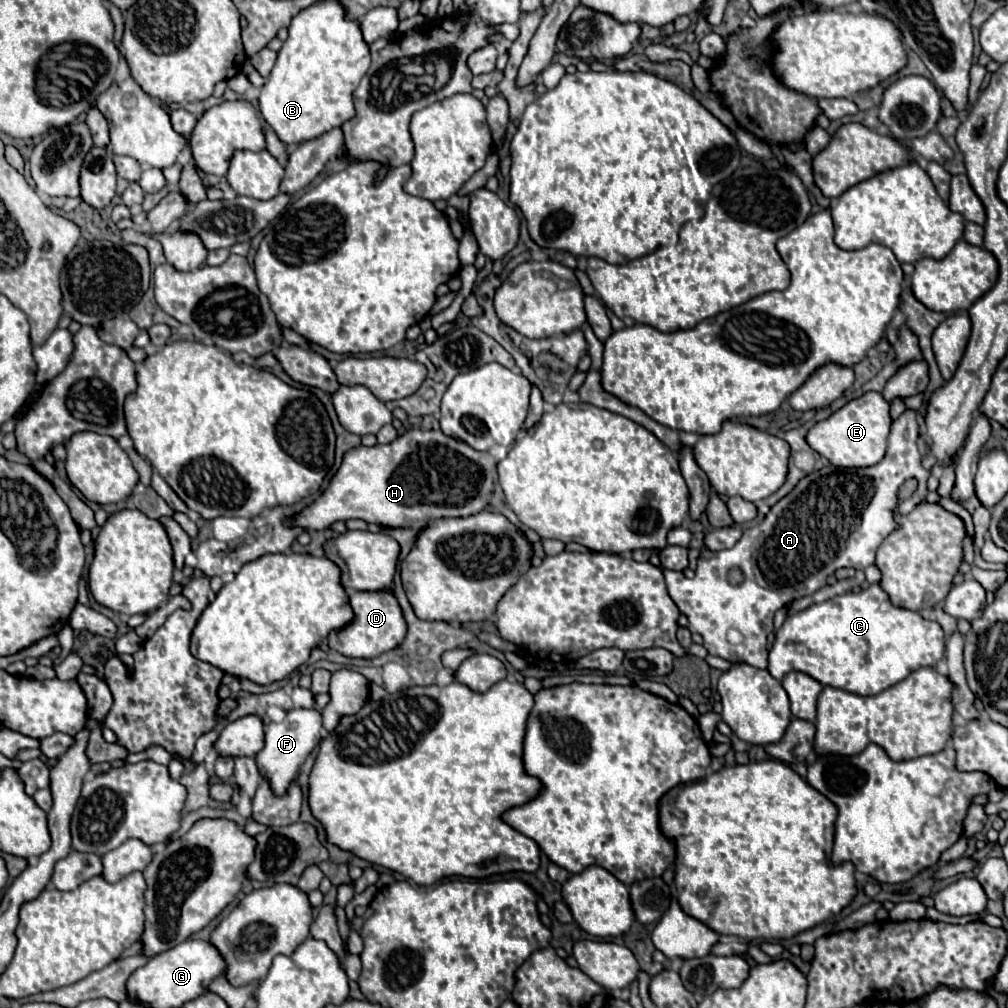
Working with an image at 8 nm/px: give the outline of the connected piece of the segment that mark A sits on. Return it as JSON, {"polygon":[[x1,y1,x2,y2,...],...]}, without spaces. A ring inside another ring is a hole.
{"polygon":[[906,408,902,416,898,416,892,424,890,436,888,436,888,450,886,456,870,466,870,468,836,468,826,466,820,468,808,476,804,476,796,488,784,496,778,504,774,504,768,512,768,516,754,528,744,530,744,536,736,542,736,546,720,552,712,552,704,548,698,558,698,568,692,580,688,580,682,572,664,570,666,586,680,608,682,614,690,620,690,632,698,632,704,638,704,648,712,656,720,656,728,660,730,664,744,662,754,668,766,668,766,638,774,630,774,612,780,610,784,604,798,600,800,594,810,596,816,590,826,586,826,578,832,576,838,568,854,568,865,570,874,564,876,550,880,542,896,530,896,522,892,520,894,512,906,514,910,508,904,508,904,502,898,504,896,492,902,486,906,478,918,478,918,490,912,498,912,506,918,504,926,494,926,480,930,478,930,470,922,466,922,456,918,452,918,438,920,438,920,426,918,426,918,412],[754,560,758,566,766,566,768,570,764,574,764,580,758,580,754,574],[732,566,738,566,744,572,744,582,740,586,732,586,726,578,728,570],[730,630,736,630,742,634,740,644,732,644,728,640]]}

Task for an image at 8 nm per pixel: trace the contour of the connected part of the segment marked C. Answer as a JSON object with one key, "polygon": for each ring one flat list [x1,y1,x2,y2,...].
{"polygon":[[872,584,866,590,846,592,790,614,776,630,768,672,776,680,788,672,804,672,824,686,872,696,904,680,920,666,936,666,944,656,944,644,946,638,938,622,892,606,880,584]]}

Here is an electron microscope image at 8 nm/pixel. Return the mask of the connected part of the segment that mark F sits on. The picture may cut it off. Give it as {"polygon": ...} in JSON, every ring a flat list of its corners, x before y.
{"polygon":[[292,708,286,712,286,718,282,724,270,722,266,726,266,746,258,752,256,764,262,772,272,782,272,790,276,794,284,794,288,786,296,780,300,766,304,764,306,756,314,750,314,746,322,738,322,716,316,708]]}

